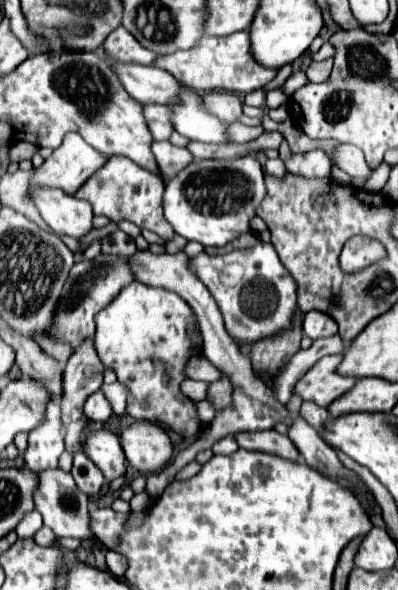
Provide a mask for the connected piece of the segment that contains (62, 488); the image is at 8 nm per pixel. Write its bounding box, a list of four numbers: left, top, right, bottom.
[33,469,93,537]

